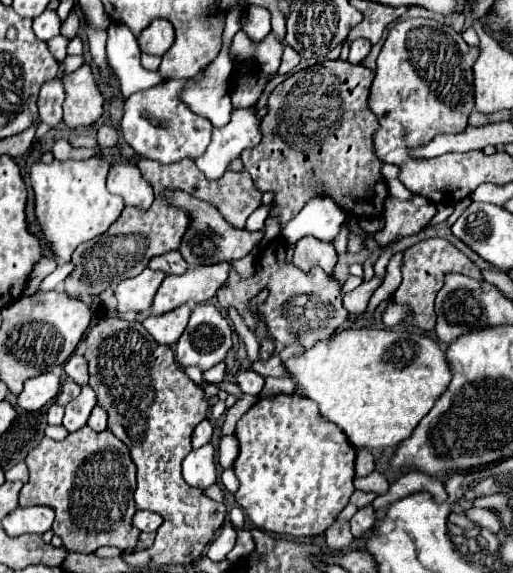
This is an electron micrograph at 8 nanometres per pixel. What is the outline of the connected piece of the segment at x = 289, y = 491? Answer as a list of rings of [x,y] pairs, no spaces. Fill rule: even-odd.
[[[278,394],[270,398],[260,398],[236,424],[234,432],[238,440],[238,456],[232,464],[236,478],[240,480],[240,488],[234,498],[238,506],[244,510],[248,520],[266,532],[274,532],[280,536],[318,536],[330,528],[342,508],[348,504],[354,492],[354,460],[356,448],[350,444],[346,434],[326,422],[318,414],[318,406],[298,394]]]

